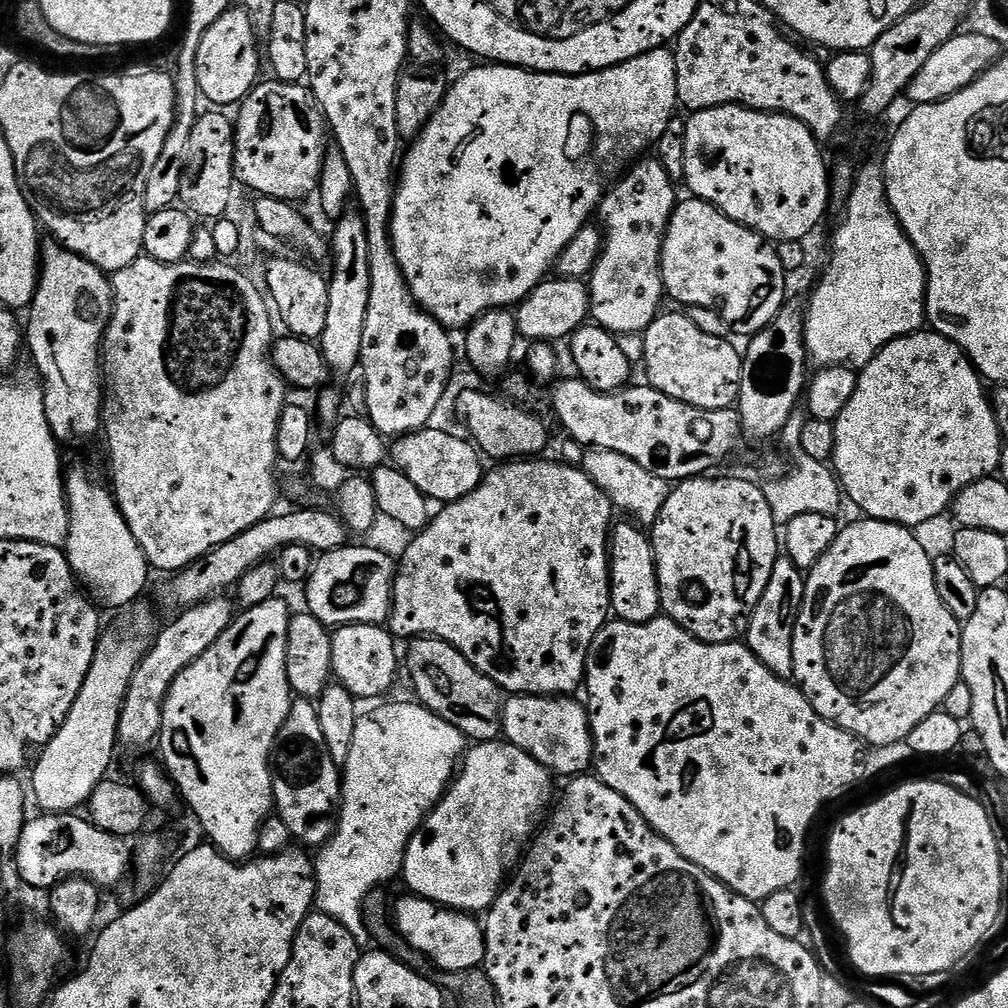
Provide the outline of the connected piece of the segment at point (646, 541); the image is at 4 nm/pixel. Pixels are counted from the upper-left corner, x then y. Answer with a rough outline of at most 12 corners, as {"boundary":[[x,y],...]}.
{"boundary":[[610,532],[612,612],[645,624],[662,612],[649,533]]}

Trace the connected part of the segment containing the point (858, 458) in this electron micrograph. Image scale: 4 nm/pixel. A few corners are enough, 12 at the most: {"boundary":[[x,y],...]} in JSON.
{"boundary":[[950,338],[859,369],[830,464],[915,530],[995,477],[1006,440]]}

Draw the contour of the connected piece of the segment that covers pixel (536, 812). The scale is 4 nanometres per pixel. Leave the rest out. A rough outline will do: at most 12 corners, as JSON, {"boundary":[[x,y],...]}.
{"boundary":[[473,743],[412,835],[407,891],[487,913],[553,773]]}

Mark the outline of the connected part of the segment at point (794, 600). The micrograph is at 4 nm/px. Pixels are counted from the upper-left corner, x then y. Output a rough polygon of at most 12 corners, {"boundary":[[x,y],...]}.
{"boundary":[[787,554],[748,620],[749,650],[792,680],[806,576]]}

